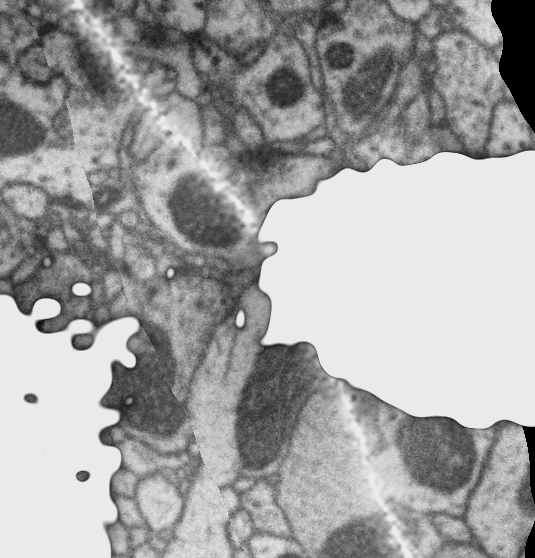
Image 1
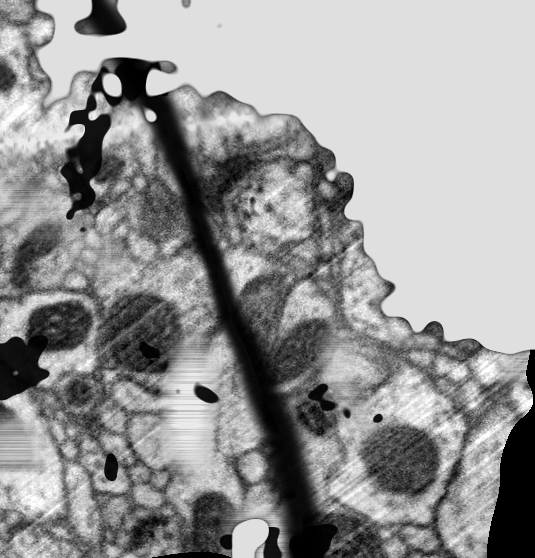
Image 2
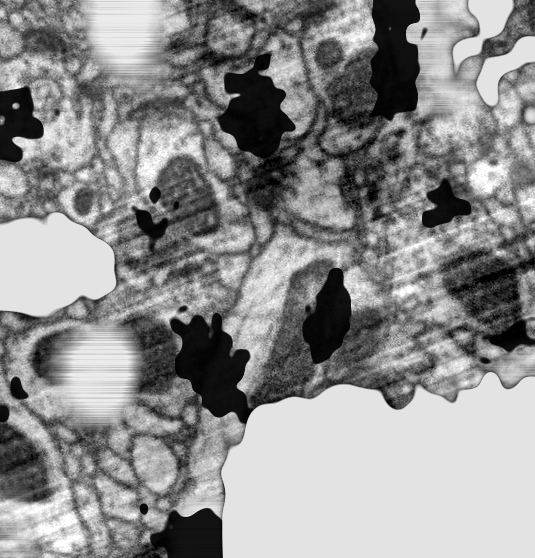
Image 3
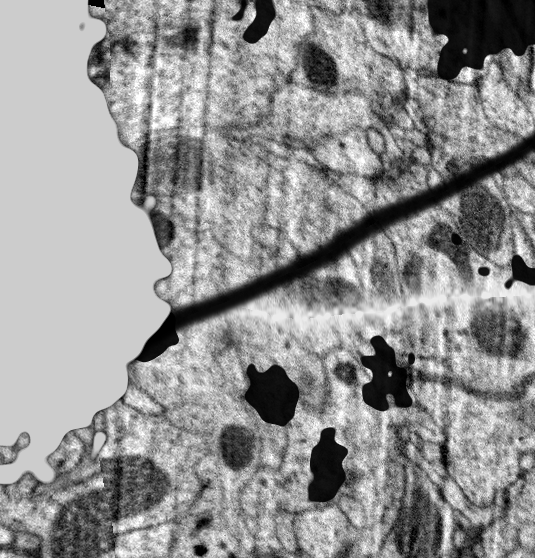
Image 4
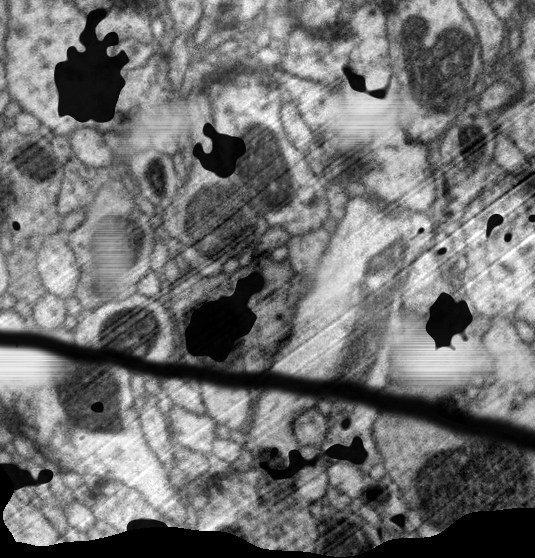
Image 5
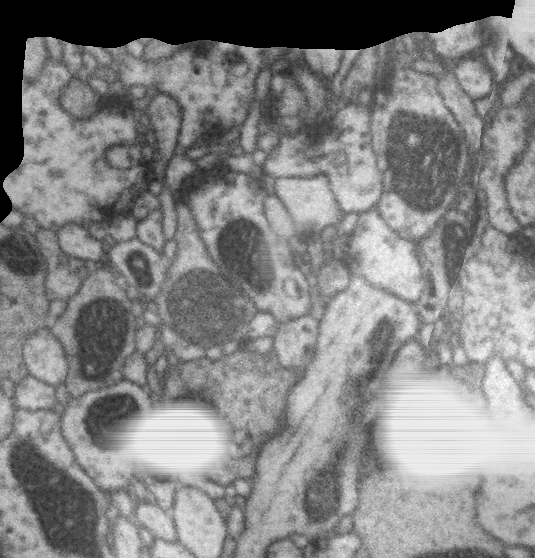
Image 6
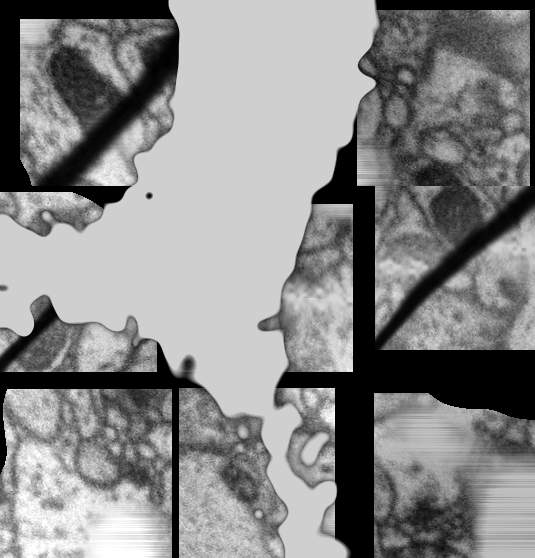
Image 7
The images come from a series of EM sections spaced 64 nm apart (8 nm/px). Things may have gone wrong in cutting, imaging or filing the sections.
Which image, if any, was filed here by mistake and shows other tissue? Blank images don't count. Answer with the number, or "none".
4

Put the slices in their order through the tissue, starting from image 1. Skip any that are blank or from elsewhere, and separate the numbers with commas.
1, 2, 3, 5, 6, 7

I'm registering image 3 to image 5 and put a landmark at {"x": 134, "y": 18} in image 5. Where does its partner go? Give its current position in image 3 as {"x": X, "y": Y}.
{"x": 48, "y": 60}

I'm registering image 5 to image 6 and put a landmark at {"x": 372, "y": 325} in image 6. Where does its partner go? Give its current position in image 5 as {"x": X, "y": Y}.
{"x": 388, "y": 232}

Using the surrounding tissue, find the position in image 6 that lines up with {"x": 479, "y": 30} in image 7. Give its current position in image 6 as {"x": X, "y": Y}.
{"x": 312, "y": 437}

